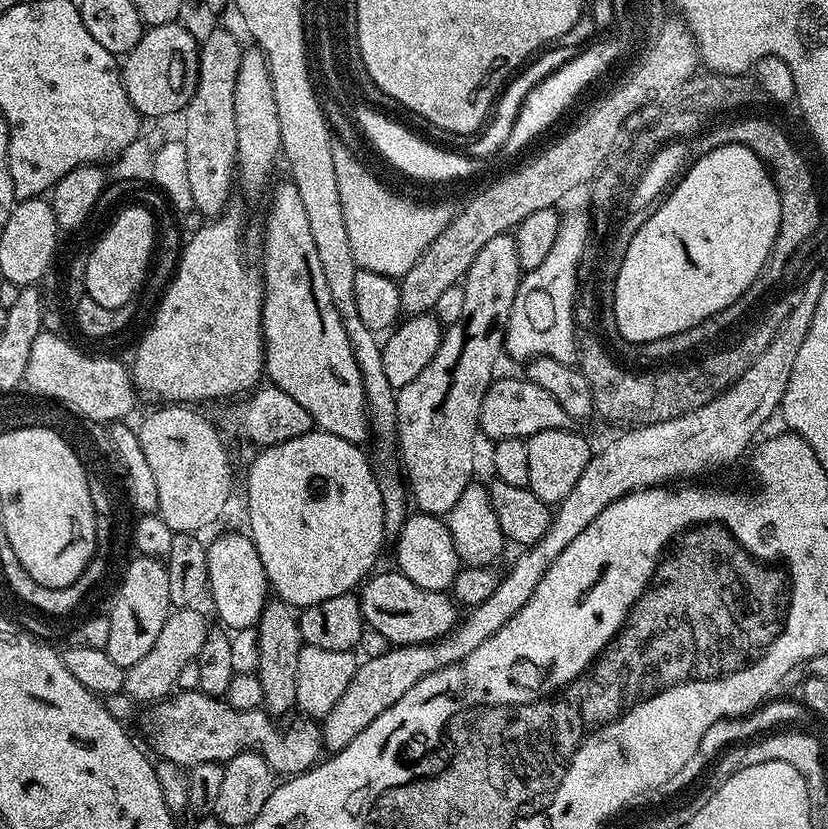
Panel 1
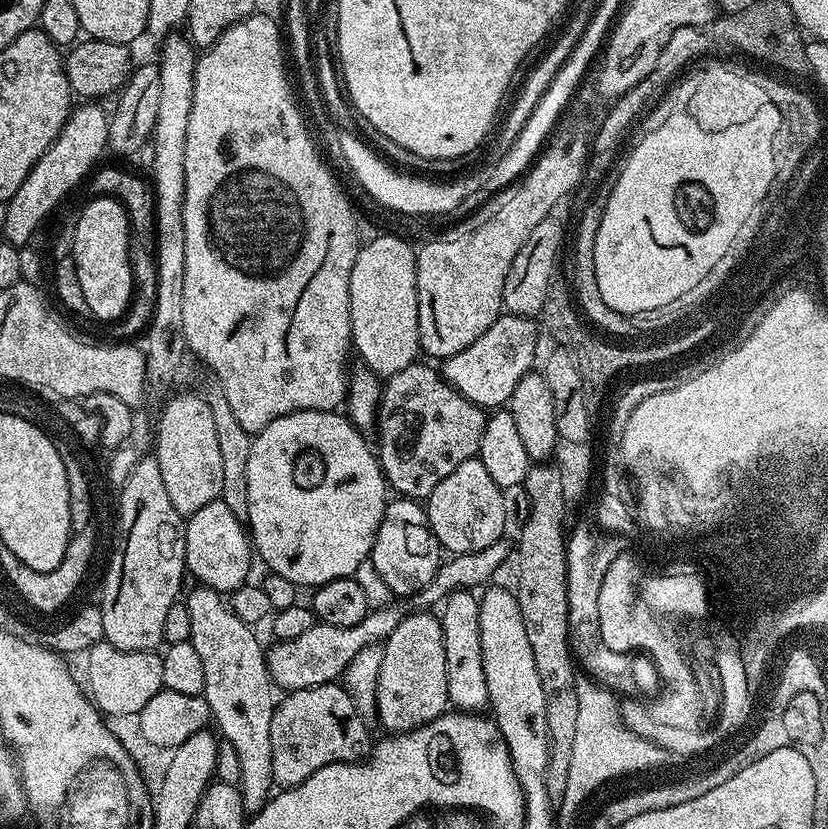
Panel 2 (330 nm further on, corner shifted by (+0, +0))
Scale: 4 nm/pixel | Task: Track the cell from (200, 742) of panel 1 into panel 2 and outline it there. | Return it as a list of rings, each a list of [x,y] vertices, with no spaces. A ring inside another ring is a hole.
[[[343,683],[289,691],[285,696],[281,704],[279,701],[273,707],[270,722],[272,779],[281,789],[306,782],[322,766],[359,761],[373,747],[373,737],[368,737],[369,725]]]

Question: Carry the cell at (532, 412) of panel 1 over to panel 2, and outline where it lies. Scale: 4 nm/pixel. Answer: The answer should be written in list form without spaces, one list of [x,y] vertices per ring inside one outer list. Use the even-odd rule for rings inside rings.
[[[417,362],[387,377],[378,413],[378,459],[387,487],[401,497],[427,501],[446,474],[479,453],[485,419],[485,409],[466,399],[428,364]]]

